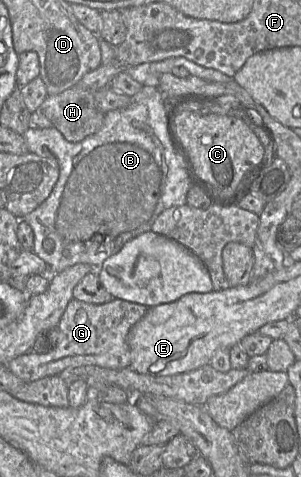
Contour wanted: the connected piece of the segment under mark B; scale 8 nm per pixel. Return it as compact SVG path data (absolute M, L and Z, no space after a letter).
M172 57L163 61L143 63L137 66L129 67L125 70L134 80L143 85L142 89L136 95L129 96L132 98L132 103L127 108L113 110L105 114L102 127L96 133L86 137L84 140L77 143L71 143L67 141L63 137L63 135L54 127L49 127L45 129L29 128L22 135L25 139L28 152L36 154L38 156L53 156L54 158L56 158L59 164L59 177L49 197L39 207L27 214L22 219L25 220L33 230L34 245L32 252L47 264L48 276L57 274L64 269L78 263L89 264L92 267L101 267L103 262L107 258L118 253L129 240L143 233L151 231L153 222L165 209L168 209L173 206L182 206L186 204L186 195L190 188L190 185L188 183L188 179L181 159L174 154L170 146L165 114L165 108L168 103L165 102L165 95L160 91L159 88L157 88L159 87L160 76L164 73L171 73L172 69L177 66L184 67L190 73L190 75L199 77L206 81L226 83L232 80L231 77L217 70L202 67L184 57Z

